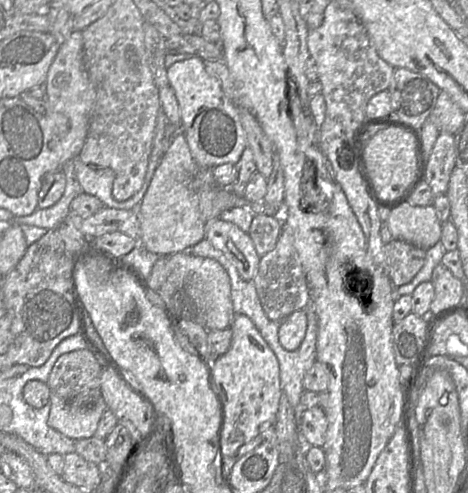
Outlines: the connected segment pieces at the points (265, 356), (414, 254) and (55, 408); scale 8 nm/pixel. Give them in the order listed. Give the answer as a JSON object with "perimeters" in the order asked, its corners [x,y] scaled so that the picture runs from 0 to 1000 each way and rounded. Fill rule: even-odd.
{"perimeters":[[[[502,635],[491,665],[496,694],[489,710],[444,732],[481,840],[472,915],[485,927],[504,923],[513,907],[588,858],[603,799],[594,728],[538,649],[521,637]]],[[[857,485],[821,497],[825,554],[842,582],[870,576],[887,562],[908,533],[910,509]]],[[[107,797],[107,815],[103,862],[156,892],[201,884],[209,858],[229,830],[220,805],[199,822],[152,822]]]]}

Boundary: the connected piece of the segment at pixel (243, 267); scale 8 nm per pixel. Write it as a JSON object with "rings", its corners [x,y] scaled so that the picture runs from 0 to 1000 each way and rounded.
{"rings":[[[464,440],[438,450],[438,483],[496,531],[521,568],[543,568],[556,519],[530,473]]]}

